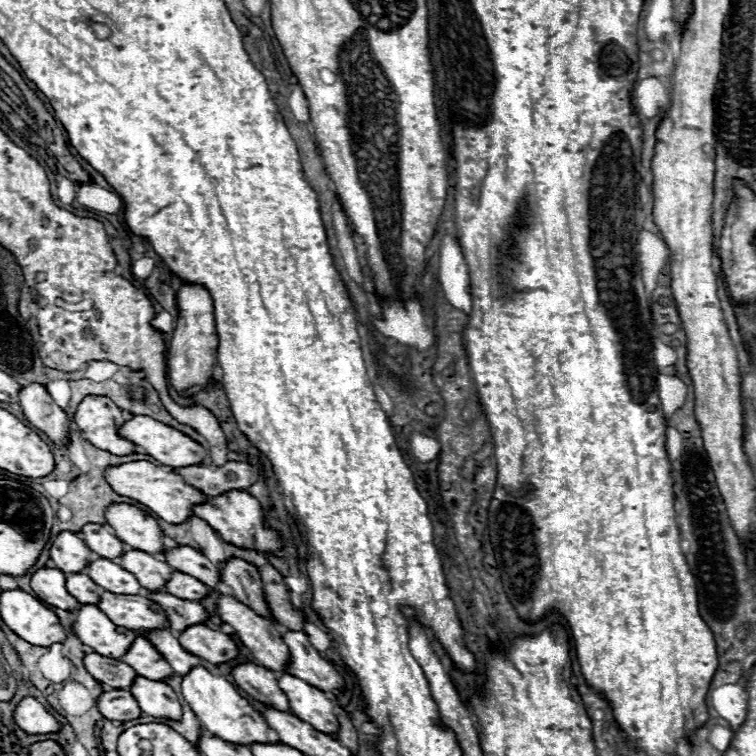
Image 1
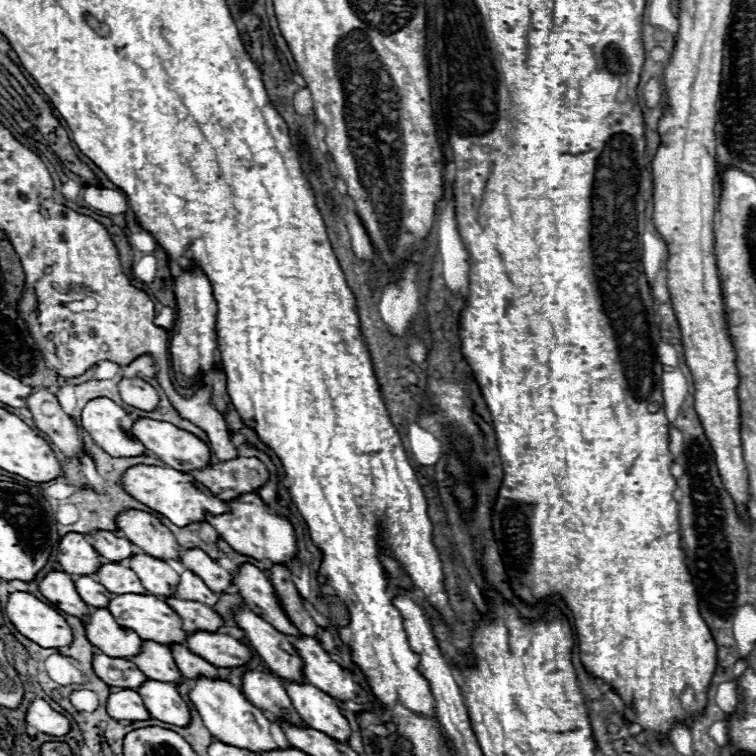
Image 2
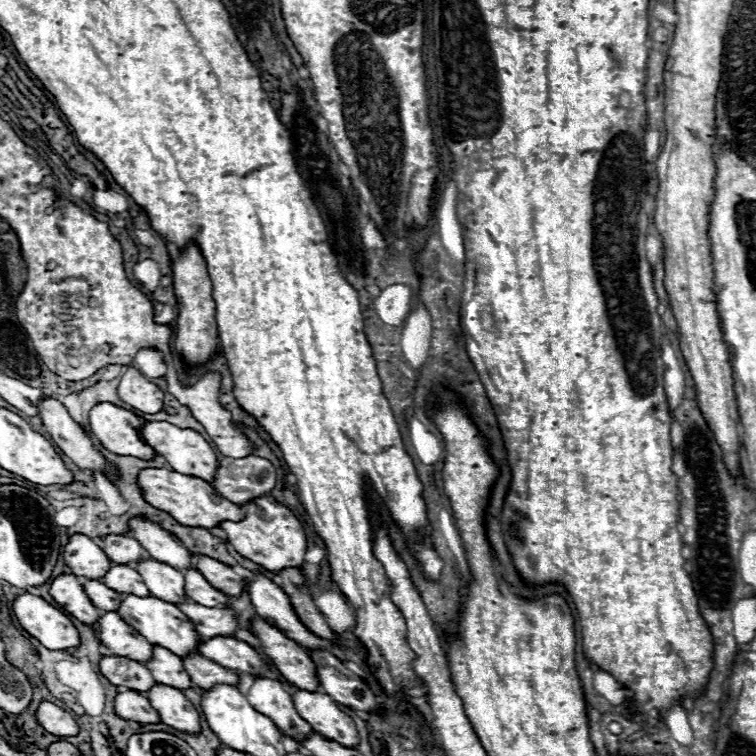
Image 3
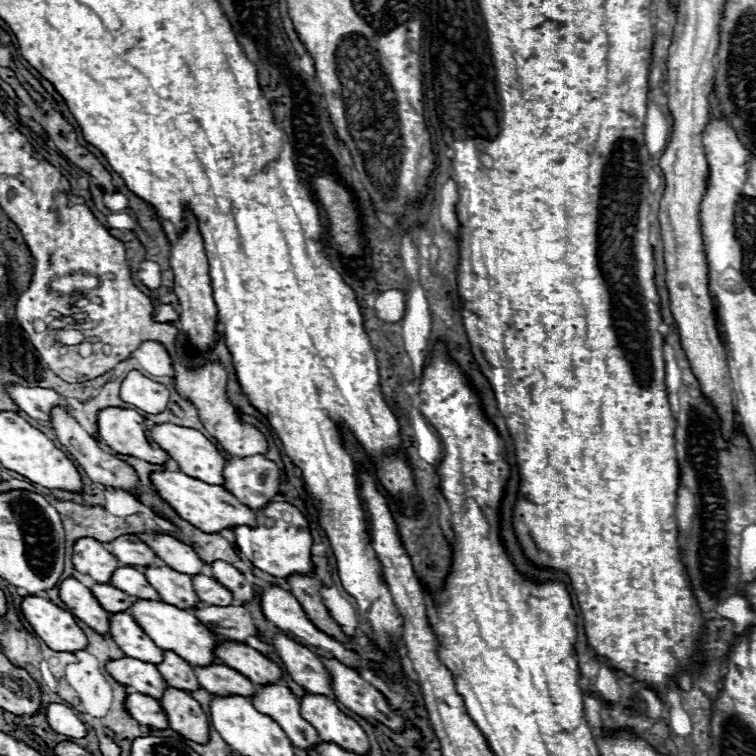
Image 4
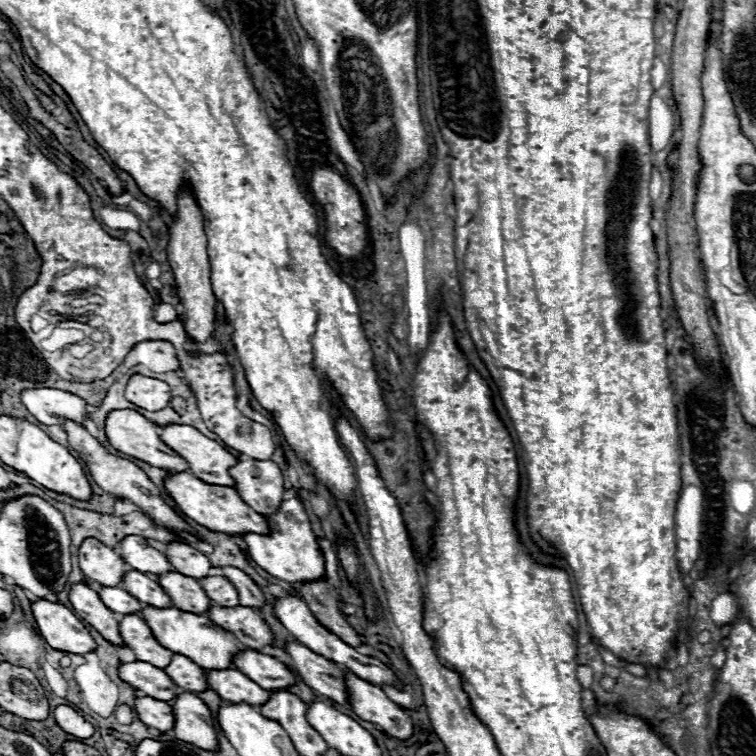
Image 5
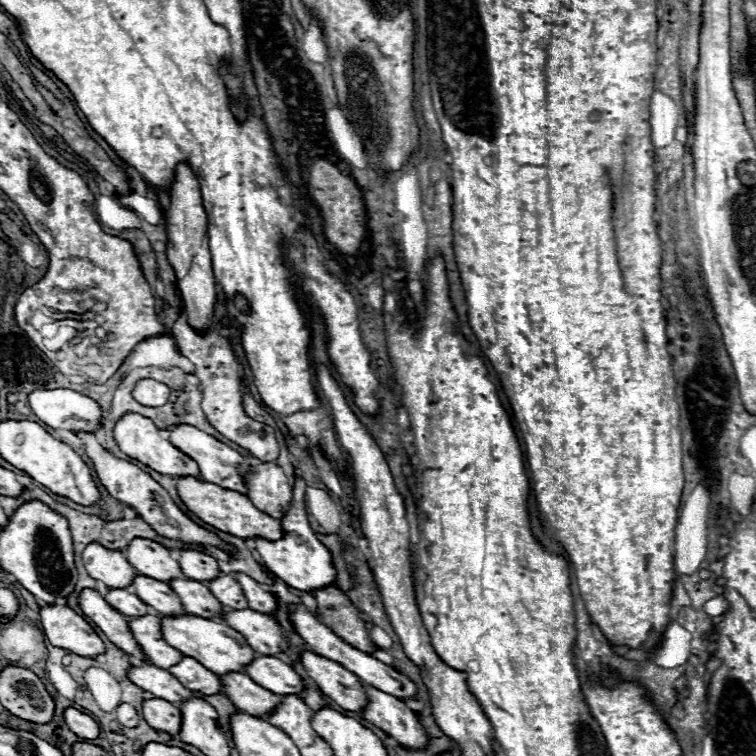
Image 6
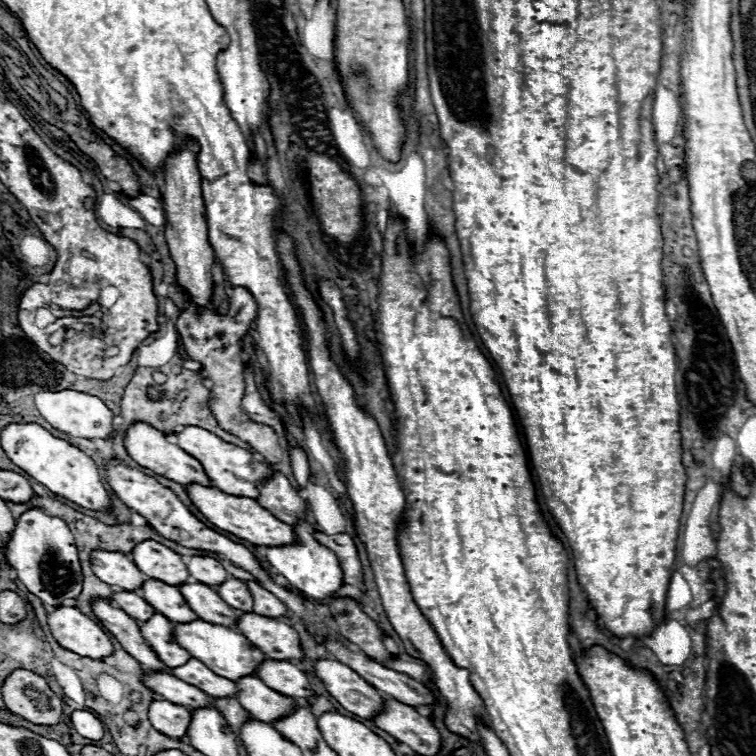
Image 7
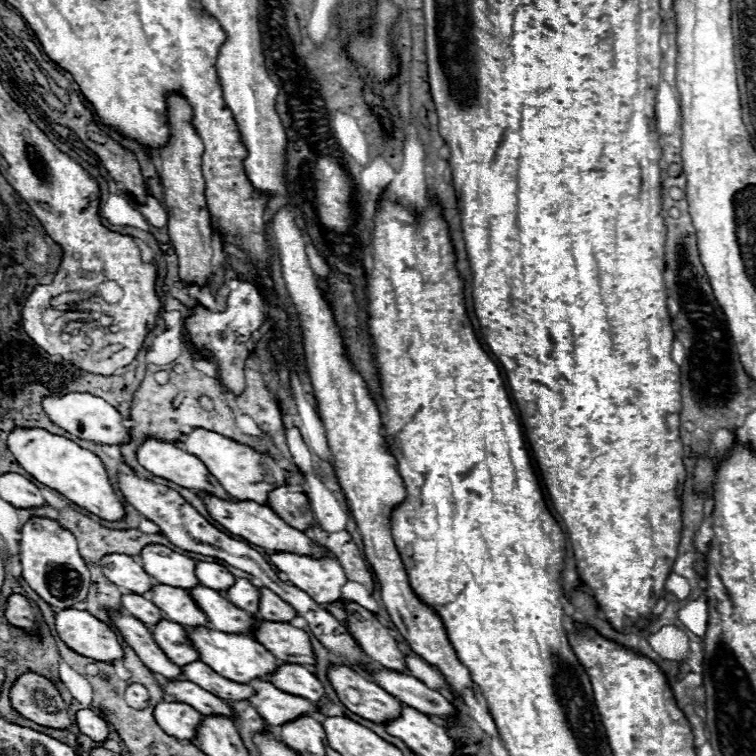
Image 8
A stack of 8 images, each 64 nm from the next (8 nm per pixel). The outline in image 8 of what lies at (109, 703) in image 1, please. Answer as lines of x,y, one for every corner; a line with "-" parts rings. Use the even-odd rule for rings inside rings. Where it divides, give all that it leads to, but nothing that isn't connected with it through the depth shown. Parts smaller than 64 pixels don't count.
160,702
154,710
154,718
170,736
192,742
196,740
196,730
200,726
202,714
182,702

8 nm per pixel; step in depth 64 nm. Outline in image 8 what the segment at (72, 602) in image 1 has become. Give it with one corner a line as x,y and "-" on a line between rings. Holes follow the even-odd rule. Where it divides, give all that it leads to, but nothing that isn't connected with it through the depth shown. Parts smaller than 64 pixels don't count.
120,614
120,616
114,616
114,622
112,622
118,632
122,634
124,642
140,656
140,660
156,674
168,678
168,680
182,680
182,672
180,672
180,666
174,664
172,660
168,660
168,656
164,656
164,652
160,650
160,646
156,644
152,632
148,632
148,628
132,618
130,614

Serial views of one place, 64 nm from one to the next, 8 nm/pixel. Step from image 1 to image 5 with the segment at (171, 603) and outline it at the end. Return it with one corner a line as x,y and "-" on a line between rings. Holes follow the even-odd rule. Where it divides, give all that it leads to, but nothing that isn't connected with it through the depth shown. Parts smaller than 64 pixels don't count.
212,606
206,616
214,624
220,624
224,630
234,632
234,636
252,650
262,650
264,646
274,646
274,634
272,634
270,626
252,608

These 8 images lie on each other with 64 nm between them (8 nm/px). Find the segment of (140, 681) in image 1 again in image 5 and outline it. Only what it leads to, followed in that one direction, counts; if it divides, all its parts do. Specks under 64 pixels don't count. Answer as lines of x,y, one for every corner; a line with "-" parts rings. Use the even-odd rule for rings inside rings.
182,692
170,704
176,718
176,724
174,724
176,738
190,742
208,752
220,750
218,732
214,728
214,716
198,696
190,692

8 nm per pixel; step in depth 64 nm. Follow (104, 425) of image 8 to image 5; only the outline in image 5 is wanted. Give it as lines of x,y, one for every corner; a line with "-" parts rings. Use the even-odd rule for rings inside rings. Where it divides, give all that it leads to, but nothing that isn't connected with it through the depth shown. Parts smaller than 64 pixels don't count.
56,388
24,390
22,404
46,426
62,426
66,420
82,424
88,418
88,404
84,398

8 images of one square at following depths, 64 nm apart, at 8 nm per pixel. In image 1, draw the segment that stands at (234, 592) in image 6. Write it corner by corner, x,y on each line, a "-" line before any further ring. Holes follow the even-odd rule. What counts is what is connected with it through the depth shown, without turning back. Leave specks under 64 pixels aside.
174,572
172,580
166,584
168,592
172,596
180,596
182,600
202,600
210,594
204,582
200,582
194,576
188,576
184,572

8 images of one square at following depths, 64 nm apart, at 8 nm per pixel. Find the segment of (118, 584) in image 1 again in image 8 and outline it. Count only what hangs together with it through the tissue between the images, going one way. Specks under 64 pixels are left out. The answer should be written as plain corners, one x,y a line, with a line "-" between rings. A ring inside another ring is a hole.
158,584
150,590
150,600
166,614
168,620
172,620
176,624
184,624
188,628
198,628
200,624
210,626
202,608
196,604
196,600
184,588

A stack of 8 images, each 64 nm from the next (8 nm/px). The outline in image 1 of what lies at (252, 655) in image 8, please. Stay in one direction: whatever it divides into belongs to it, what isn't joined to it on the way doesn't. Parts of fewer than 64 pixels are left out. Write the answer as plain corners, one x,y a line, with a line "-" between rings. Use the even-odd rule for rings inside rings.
104,592
98,608
106,612
114,624
124,624
124,628
132,628
136,632
170,628
166,612
156,602
140,594

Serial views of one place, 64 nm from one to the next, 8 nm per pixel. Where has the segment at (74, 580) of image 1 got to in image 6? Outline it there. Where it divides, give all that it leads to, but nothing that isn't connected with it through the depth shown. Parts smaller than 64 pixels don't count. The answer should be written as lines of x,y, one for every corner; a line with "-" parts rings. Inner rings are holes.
114,588
104,598
112,608
122,612
124,616
146,616
148,614
148,606
136,594
130,594
128,590

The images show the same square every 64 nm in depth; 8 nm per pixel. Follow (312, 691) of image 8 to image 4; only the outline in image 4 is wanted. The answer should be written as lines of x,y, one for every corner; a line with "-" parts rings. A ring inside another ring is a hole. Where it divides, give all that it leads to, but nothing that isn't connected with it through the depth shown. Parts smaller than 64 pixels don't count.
224,642
216,648
216,656
230,668
244,672
244,676
248,676
258,686
278,684
280,680
284,680
284,668
280,664
272,662
270,658
246,644

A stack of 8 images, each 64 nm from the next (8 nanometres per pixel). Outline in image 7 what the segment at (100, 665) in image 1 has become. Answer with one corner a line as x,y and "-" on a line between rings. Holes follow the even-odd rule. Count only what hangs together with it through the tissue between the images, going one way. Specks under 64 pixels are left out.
166,672
144,674
144,684
168,702
190,706
190,708
216,708
212,696
208,696
204,690
192,684
186,684
184,680
172,674

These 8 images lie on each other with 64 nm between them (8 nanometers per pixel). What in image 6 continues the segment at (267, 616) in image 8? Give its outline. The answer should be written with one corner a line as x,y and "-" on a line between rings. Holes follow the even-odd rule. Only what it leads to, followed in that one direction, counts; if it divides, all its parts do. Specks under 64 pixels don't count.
234,574
234,576
240,582
244,596
248,598
248,608
252,608
254,612
264,612
264,614
272,614
278,610
278,600
274,598
274,594
266,592
256,580
252,580
246,574

